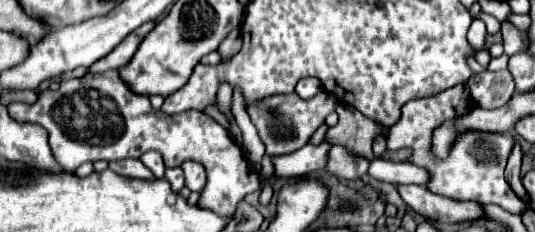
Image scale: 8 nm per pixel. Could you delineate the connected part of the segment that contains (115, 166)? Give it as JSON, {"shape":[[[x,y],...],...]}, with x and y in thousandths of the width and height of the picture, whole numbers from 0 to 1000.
{"shape":[[[226,690],[226,698],[204,698],[204,724],[226,759],[241,767],[286,767],[286,750],[267,716],[264,690]]]}

